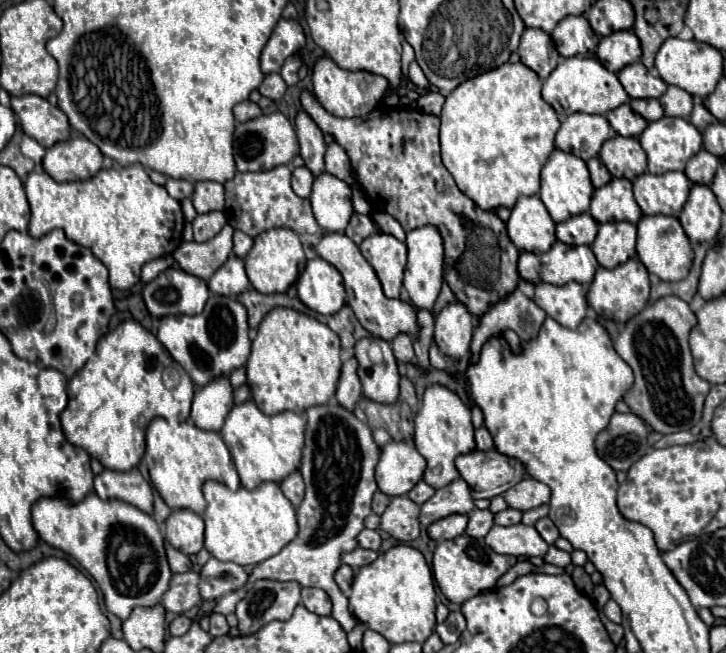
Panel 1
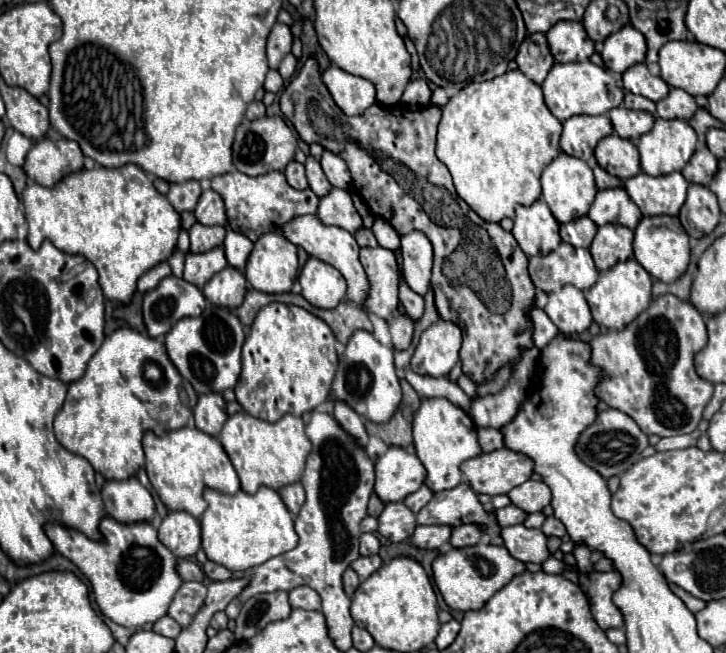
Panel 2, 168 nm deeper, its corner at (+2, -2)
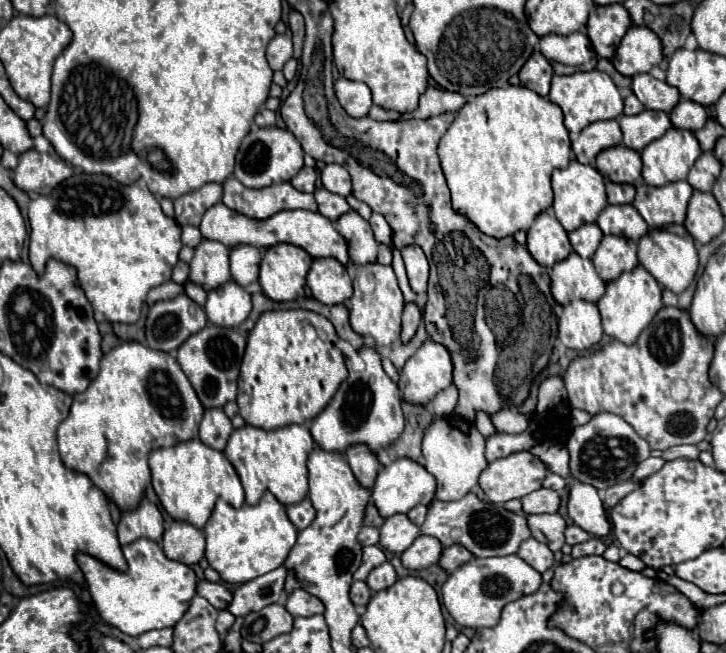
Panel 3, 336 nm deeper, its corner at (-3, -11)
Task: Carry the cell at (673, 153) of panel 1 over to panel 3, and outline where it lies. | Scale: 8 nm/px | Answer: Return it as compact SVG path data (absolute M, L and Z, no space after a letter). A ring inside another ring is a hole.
M669 128L661 138L643 148L643 178L651 186L685 180L699 156L701 148L693 132Z

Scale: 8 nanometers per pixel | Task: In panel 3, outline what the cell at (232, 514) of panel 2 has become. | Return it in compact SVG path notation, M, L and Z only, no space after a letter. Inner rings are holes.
M265 492L261 502L255 504L255 506L243 504L241 508L233 508L225 500L217 500L217 506L215 506L209 522L205 524L203 532L205 532L205 538L207 538L205 558L207 558L209 566L215 568L221 574L221 578L229 584L243 584L243 582L249 582L257 576L263 576L263 574L279 568L285 562L285 558L289 556L295 542L297 542L297 528L287 518L285 506L271 492Z

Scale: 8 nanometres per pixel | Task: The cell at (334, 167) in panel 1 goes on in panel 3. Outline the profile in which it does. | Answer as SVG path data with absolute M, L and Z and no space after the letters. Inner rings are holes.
M327 164L321 172L321 180L329 192L335 192L339 196L351 194L351 176L341 164Z

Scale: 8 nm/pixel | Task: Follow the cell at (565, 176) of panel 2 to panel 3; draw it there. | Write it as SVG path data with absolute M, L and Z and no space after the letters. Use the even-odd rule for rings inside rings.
M573 160L567 168L555 170L553 176L551 176L551 186L553 186L553 194L555 194L553 212L567 232L571 232L571 230L575 230L583 224L595 222L599 212L607 206L603 176L595 168L583 166L577 160Z

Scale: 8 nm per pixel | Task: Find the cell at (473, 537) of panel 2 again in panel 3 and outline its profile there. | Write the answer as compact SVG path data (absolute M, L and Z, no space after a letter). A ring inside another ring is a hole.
M453 544L453 546L449 546L449 548L443 550L441 560L439 560L439 566L443 570L447 570L447 572L455 572L461 564L469 562L471 558L473 558L473 554L467 552L467 548L463 548L461 544Z

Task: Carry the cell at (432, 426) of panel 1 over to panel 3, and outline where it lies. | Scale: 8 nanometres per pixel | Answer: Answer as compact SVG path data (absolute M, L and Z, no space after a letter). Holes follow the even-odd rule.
M433 418L433 422L427 426L427 432L423 436L423 456L425 456L425 468L429 474L437 480L437 492L435 498L449 502L449 500L461 500L467 492L471 492L477 486L477 478L487 466L485 460L485 436L479 434L473 422L463 418Z

